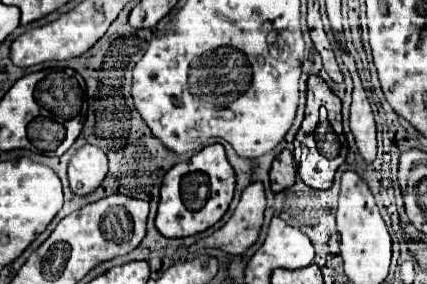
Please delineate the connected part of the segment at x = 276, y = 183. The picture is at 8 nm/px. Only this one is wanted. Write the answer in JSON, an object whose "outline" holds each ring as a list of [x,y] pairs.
{"outline":[[[282,150],[276,160],[272,162],[270,170],[270,186],[274,192],[282,192],[284,188],[290,188],[296,178],[296,164],[290,150]]]}

